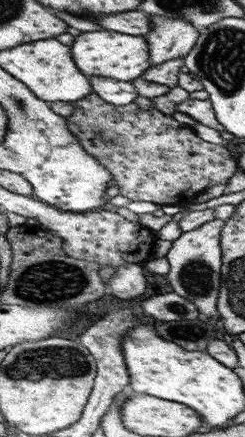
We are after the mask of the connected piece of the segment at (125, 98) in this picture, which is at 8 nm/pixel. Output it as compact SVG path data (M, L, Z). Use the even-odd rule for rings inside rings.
M89 76L88 79L94 87L93 93L107 103L122 106L133 103L137 99L138 91L131 82L101 76Z

